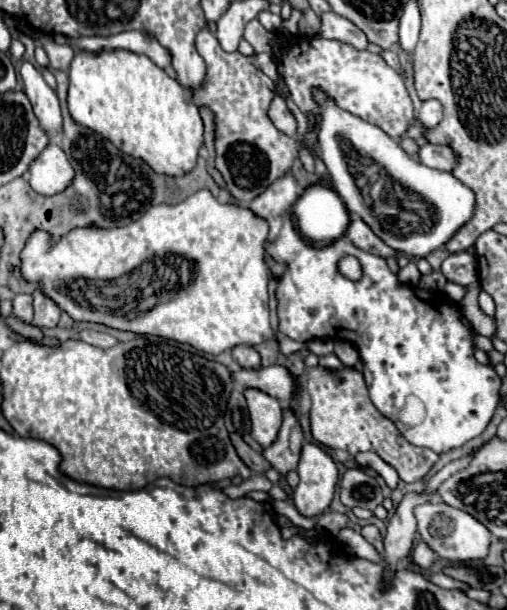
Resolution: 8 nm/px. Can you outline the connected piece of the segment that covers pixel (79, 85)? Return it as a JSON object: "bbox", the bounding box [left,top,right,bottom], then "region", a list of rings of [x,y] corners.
{"bbox":[69,49,203,175],"region":[[[127,49],[111,51],[77,51],[69,65],[69,113],[71,117],[89,127],[91,131],[111,139],[115,147],[135,155],[151,165],[155,171],[165,175],[185,175],[197,163],[197,151],[203,145],[203,121],[197,111],[197,105],[191,99],[191,93],[185,91],[175,77],[159,69],[147,55],[137,55]]]}

